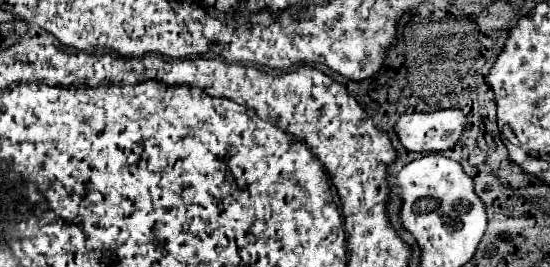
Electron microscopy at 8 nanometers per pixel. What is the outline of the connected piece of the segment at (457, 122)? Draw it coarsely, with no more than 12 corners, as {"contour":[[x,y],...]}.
{"contour":[[461,109],[407,113],[395,131],[407,151],[451,149],[467,127]]}

